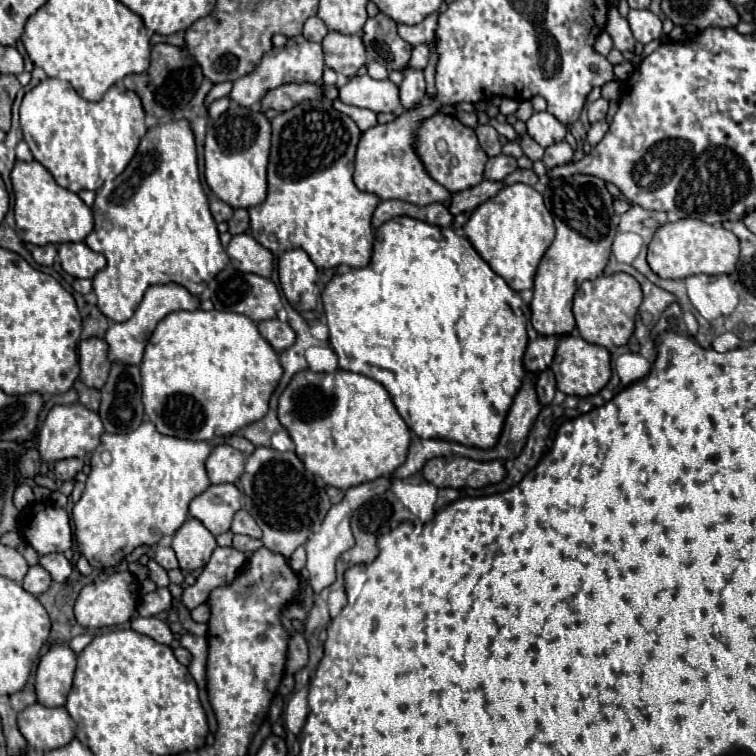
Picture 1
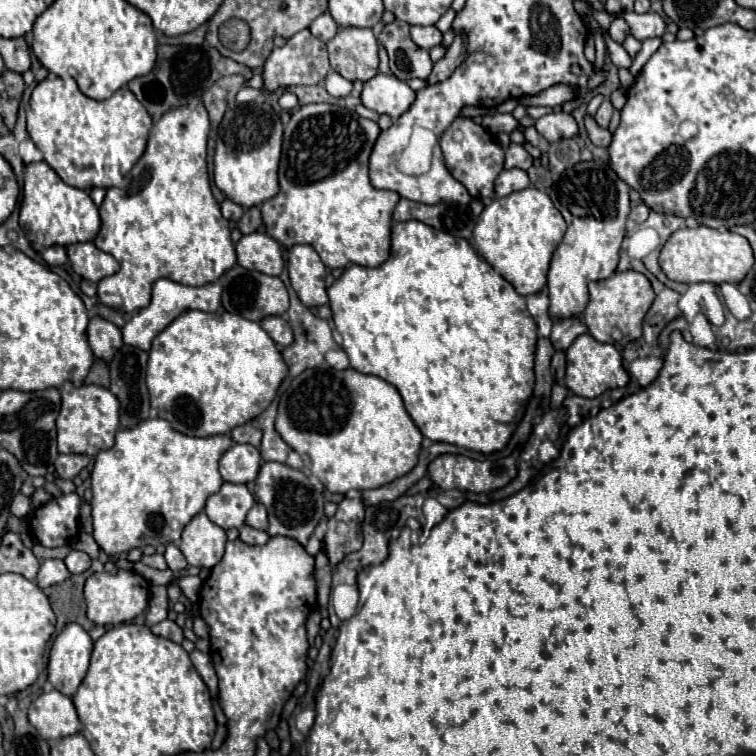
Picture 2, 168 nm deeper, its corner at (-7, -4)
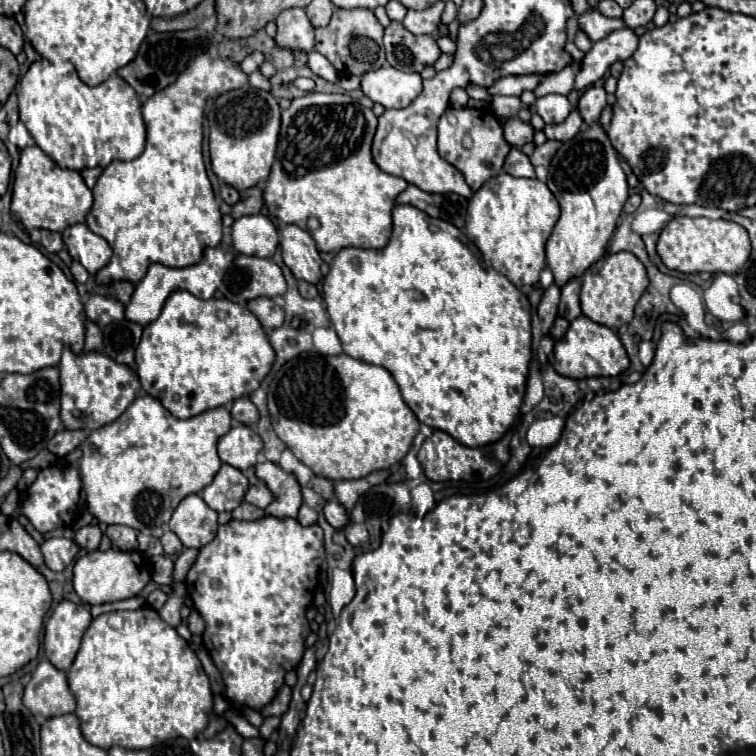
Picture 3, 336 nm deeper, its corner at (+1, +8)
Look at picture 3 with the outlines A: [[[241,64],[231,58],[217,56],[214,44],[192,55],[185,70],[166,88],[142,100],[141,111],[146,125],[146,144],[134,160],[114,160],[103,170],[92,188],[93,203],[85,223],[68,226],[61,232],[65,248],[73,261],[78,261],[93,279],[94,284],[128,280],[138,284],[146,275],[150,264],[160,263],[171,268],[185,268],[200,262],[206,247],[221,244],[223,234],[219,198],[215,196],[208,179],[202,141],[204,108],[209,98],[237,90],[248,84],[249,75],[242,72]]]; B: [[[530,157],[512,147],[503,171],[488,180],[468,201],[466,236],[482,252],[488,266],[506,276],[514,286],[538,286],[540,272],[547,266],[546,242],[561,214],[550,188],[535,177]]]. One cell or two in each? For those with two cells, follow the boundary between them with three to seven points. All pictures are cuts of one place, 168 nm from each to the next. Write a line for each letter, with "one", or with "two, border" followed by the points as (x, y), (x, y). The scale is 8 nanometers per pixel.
A: two, border (84, 223), (95, 233), (101, 235), (112, 250), (108, 263), (92, 278)
B: two, border (503, 171), (516, 176), (534, 177)

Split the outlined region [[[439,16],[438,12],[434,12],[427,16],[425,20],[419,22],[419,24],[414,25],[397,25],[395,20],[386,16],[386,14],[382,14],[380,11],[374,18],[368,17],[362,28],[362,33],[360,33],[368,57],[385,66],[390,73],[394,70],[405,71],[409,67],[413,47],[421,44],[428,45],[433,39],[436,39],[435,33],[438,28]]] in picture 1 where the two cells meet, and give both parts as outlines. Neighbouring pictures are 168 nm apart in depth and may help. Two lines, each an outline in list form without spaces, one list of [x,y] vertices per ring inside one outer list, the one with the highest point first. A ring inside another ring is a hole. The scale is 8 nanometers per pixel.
[[[379,11],[374,18],[368,17],[360,36],[368,57],[385,66],[388,72],[408,69],[413,47],[399,36],[395,20]]]
[[[434,12],[419,24],[398,25],[399,36],[412,47],[420,46],[421,44],[428,45],[433,39],[436,39],[435,33],[438,28],[439,16],[438,12]]]

